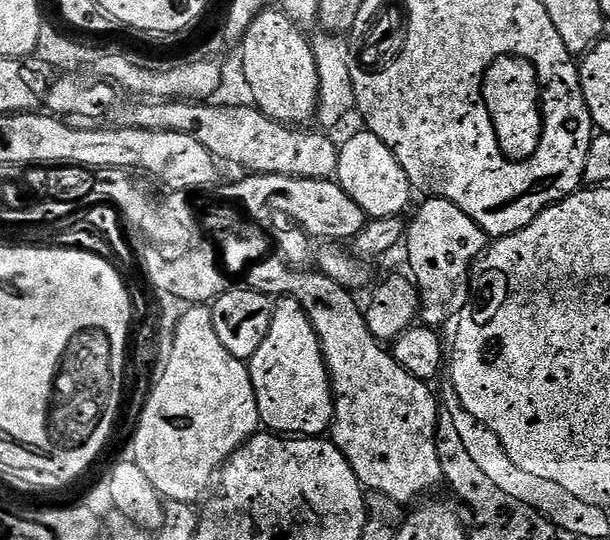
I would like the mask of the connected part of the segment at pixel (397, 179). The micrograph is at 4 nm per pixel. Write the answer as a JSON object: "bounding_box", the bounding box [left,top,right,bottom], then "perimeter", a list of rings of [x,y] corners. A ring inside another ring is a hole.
{"bounding_box":[335,131,414,219],"perimeter":[[[361,131],[339,146],[340,159],[336,164],[335,180],[362,207],[362,211],[372,219],[396,219],[396,216],[411,203],[414,198],[412,184],[408,182],[406,171],[382,139],[370,132]]]}

